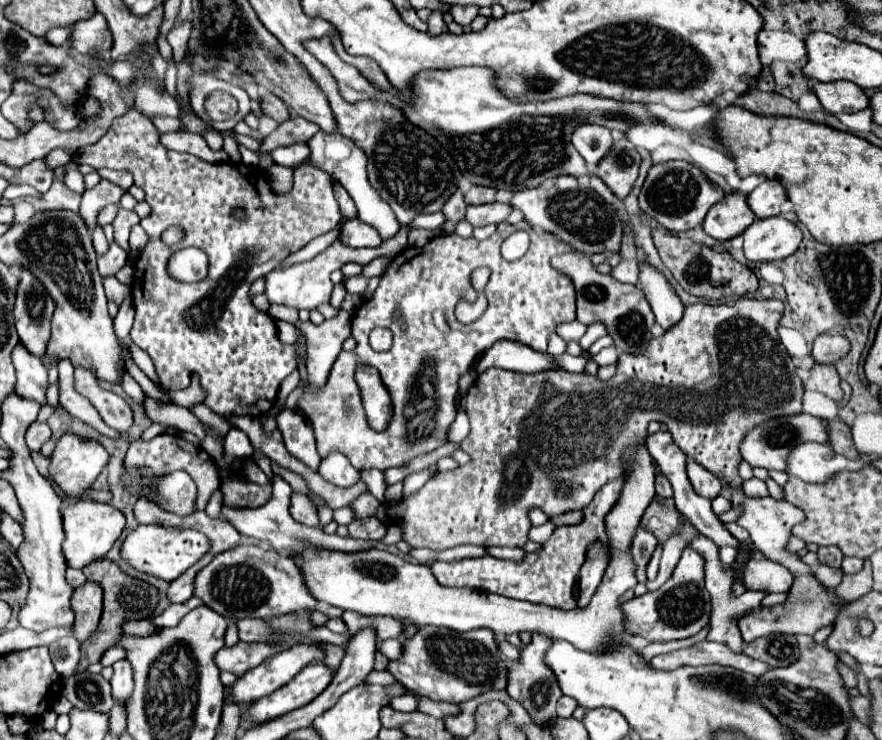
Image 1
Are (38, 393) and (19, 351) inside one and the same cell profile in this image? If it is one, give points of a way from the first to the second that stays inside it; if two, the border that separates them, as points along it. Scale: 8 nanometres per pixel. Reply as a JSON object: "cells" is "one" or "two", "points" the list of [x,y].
{"cells":"one","points":[[35,390]]}

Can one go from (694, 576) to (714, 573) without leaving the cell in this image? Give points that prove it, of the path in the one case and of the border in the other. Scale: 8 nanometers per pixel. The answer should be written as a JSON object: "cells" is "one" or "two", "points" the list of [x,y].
{"cells":"two","points":[[686,548],[699,552],[704,559],[705,585],[710,593],[712,603],[709,625]]}

